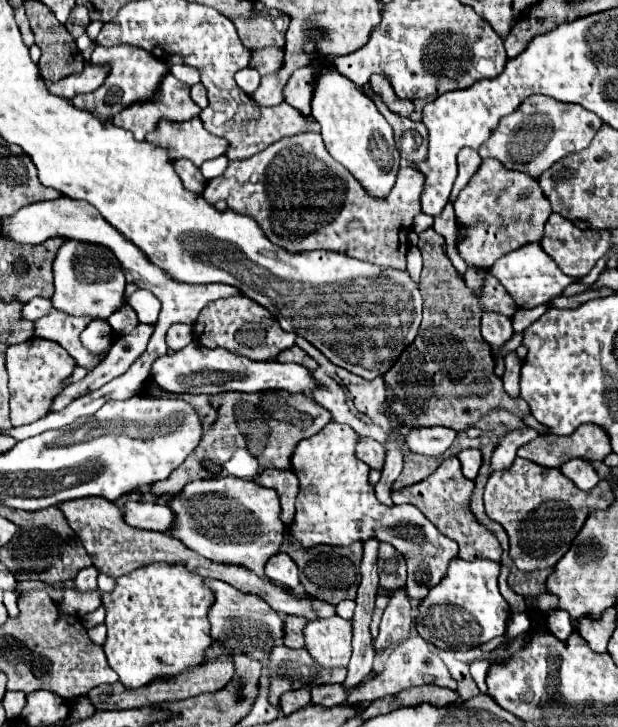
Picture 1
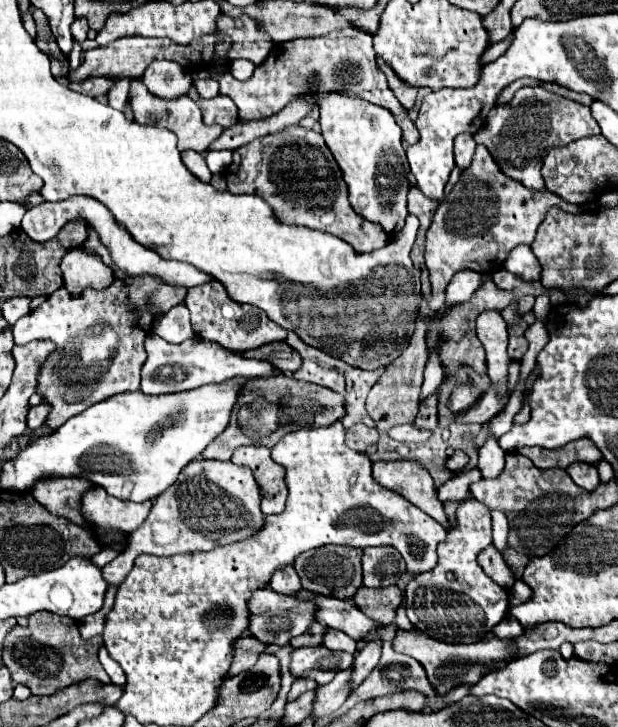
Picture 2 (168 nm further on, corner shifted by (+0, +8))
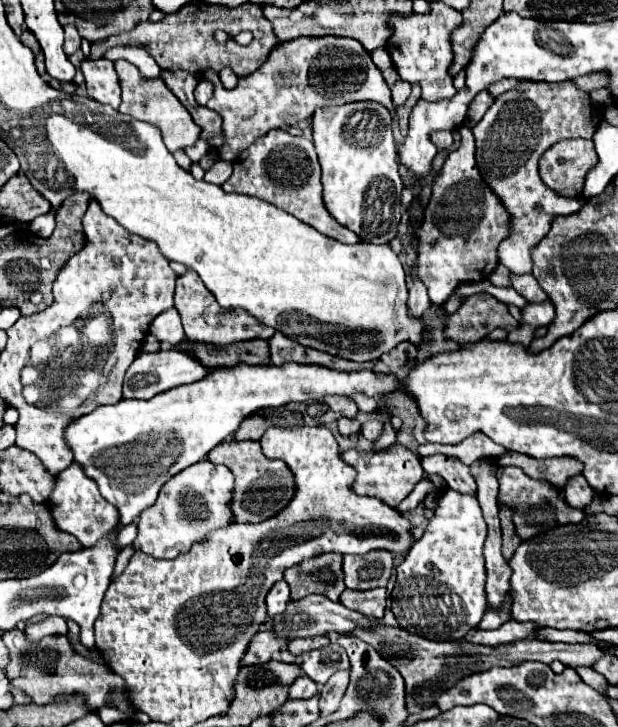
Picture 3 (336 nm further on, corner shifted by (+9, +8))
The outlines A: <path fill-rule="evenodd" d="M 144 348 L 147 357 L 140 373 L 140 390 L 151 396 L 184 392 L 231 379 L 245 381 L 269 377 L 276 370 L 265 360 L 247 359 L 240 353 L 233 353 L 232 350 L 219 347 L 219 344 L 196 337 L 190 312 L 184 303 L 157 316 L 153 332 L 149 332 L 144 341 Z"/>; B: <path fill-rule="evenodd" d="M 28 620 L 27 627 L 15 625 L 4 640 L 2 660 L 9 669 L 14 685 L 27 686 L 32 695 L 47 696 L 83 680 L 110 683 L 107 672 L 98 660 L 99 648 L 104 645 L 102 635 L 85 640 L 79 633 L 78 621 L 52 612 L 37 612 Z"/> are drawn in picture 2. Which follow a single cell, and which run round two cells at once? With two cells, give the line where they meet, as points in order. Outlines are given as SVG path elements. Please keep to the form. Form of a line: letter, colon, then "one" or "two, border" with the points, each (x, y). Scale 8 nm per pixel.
A: two, border (153, 332), (172, 343), (179, 343), (189, 337), (195, 337)
B: one

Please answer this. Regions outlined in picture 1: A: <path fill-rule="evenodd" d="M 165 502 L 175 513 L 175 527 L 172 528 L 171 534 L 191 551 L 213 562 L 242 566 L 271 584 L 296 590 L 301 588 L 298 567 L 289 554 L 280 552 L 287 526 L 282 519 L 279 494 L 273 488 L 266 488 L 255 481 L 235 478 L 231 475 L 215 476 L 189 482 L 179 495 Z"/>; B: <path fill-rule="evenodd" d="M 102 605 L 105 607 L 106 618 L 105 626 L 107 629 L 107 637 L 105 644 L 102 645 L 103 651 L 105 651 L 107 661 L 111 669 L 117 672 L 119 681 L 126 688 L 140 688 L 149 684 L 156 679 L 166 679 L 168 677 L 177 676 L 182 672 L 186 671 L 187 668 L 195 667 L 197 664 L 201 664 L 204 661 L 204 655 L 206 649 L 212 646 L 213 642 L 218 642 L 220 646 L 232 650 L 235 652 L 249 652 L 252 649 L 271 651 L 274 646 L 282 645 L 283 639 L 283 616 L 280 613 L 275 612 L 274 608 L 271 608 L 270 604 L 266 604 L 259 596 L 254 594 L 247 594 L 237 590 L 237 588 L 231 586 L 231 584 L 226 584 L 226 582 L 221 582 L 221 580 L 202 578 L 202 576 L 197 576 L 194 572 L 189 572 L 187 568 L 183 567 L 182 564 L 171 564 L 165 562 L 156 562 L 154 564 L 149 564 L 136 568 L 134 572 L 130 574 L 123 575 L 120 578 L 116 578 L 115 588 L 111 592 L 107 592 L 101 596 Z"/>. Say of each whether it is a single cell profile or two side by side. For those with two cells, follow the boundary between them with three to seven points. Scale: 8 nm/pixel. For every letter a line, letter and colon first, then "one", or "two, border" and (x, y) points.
A: two, border (279, 552), (277, 551), (263, 566), (264, 572), (276, 583)
B: two, border (204, 578), (202, 581), (213, 593), (207, 618), (208, 633), (214, 641)

